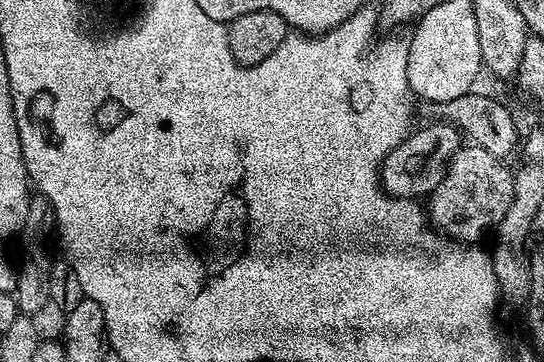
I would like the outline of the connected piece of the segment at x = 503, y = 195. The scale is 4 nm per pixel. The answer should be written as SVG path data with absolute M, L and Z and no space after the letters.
M474 144L462 145L461 149L448 164L443 180L427 198L427 217L434 230L440 230L446 238L470 244L480 243L480 238L490 233L503 220L503 212L511 204L513 195L514 171L505 167L506 163L490 152Z

